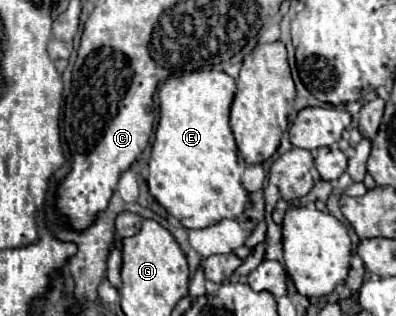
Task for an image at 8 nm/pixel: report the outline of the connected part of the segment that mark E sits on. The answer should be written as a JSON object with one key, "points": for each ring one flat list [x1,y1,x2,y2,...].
{"points":[[216,69,170,77,159,88,160,121,148,163,148,187,152,197,186,229,204,229,222,219,236,219,248,203,248,193,240,185,246,165,238,157,228,125,234,93,234,79]]}

